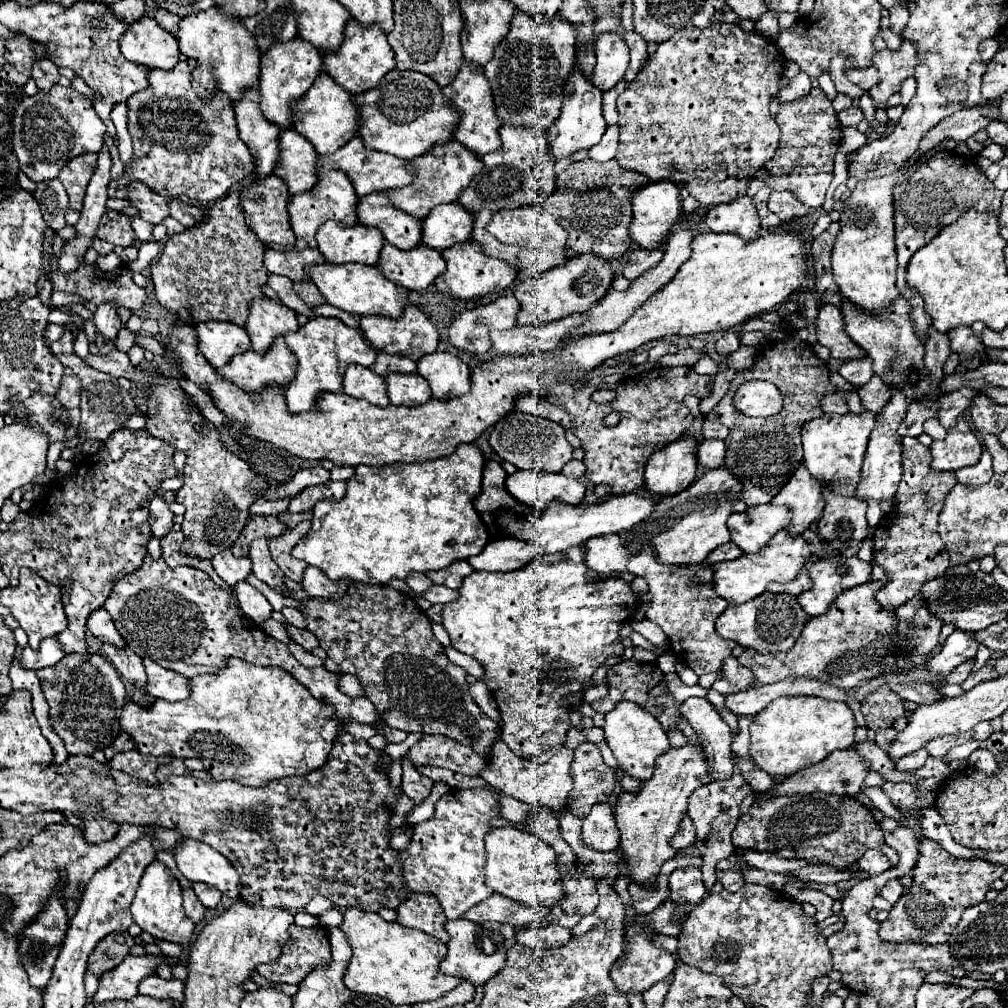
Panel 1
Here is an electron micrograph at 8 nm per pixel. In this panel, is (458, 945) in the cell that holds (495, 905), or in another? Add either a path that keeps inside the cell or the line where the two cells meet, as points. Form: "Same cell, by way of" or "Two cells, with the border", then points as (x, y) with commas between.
Two cells, with the border (462, 917), (465, 920), (476, 922), (477, 924), (484, 924), (489, 922), (499, 924), (510, 924), (511, 926), (514, 926), (516, 929)

